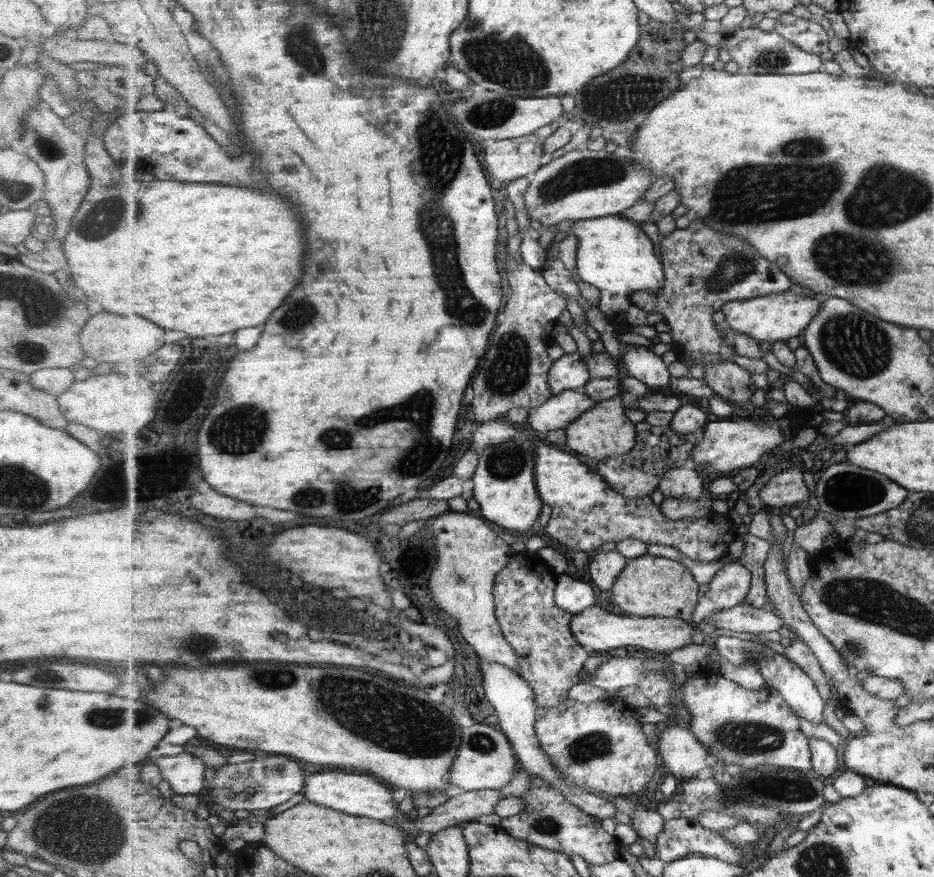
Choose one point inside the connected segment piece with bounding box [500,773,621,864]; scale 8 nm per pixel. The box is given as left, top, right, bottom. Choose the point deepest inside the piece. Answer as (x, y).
(549, 820)

